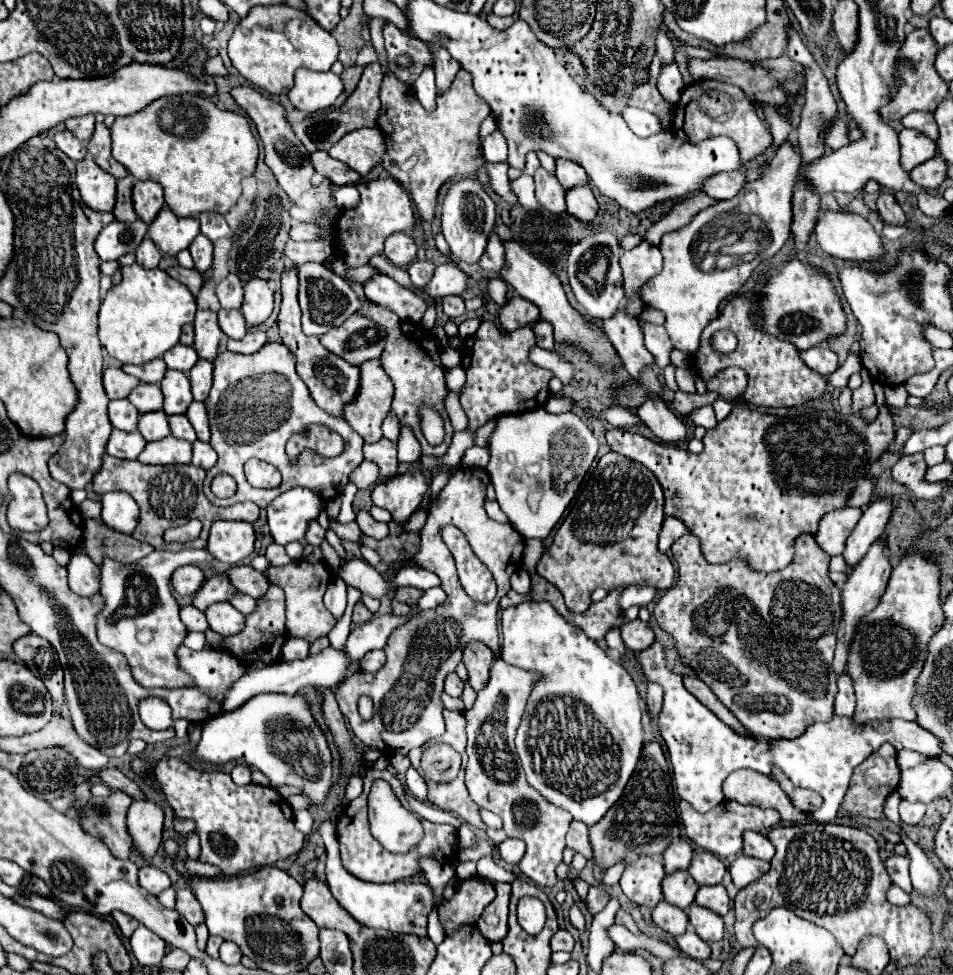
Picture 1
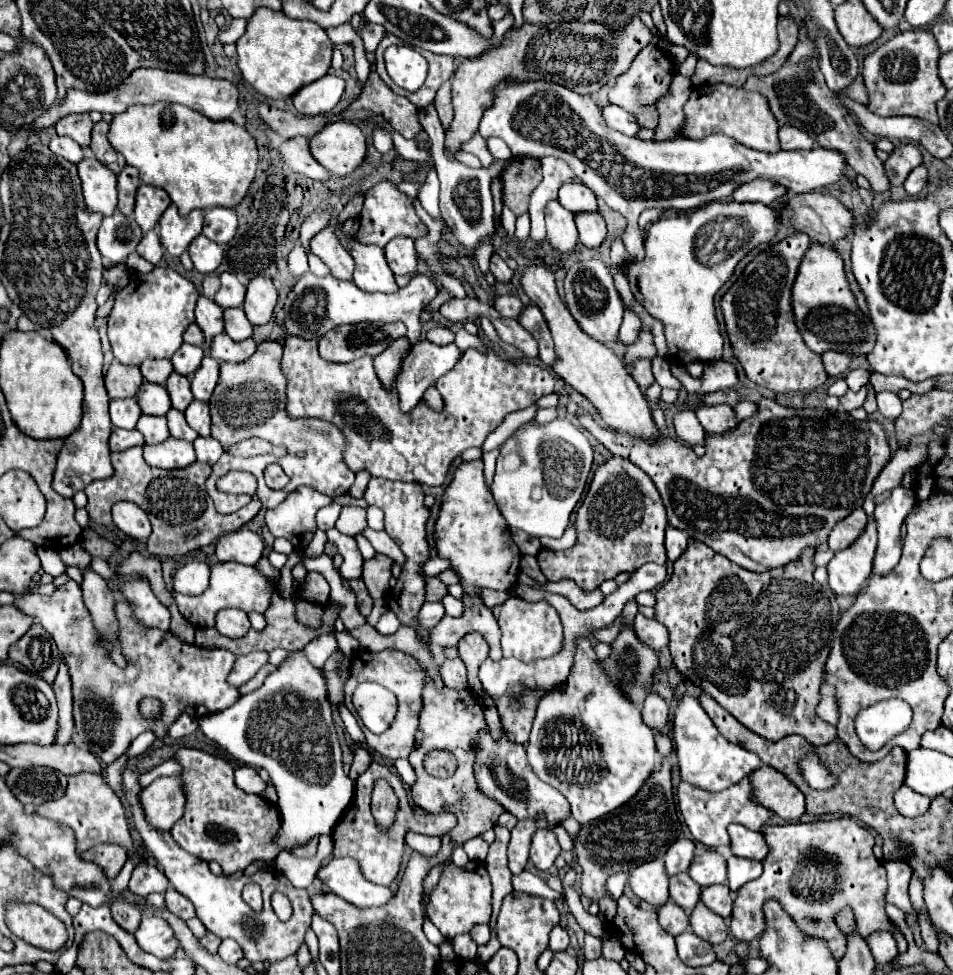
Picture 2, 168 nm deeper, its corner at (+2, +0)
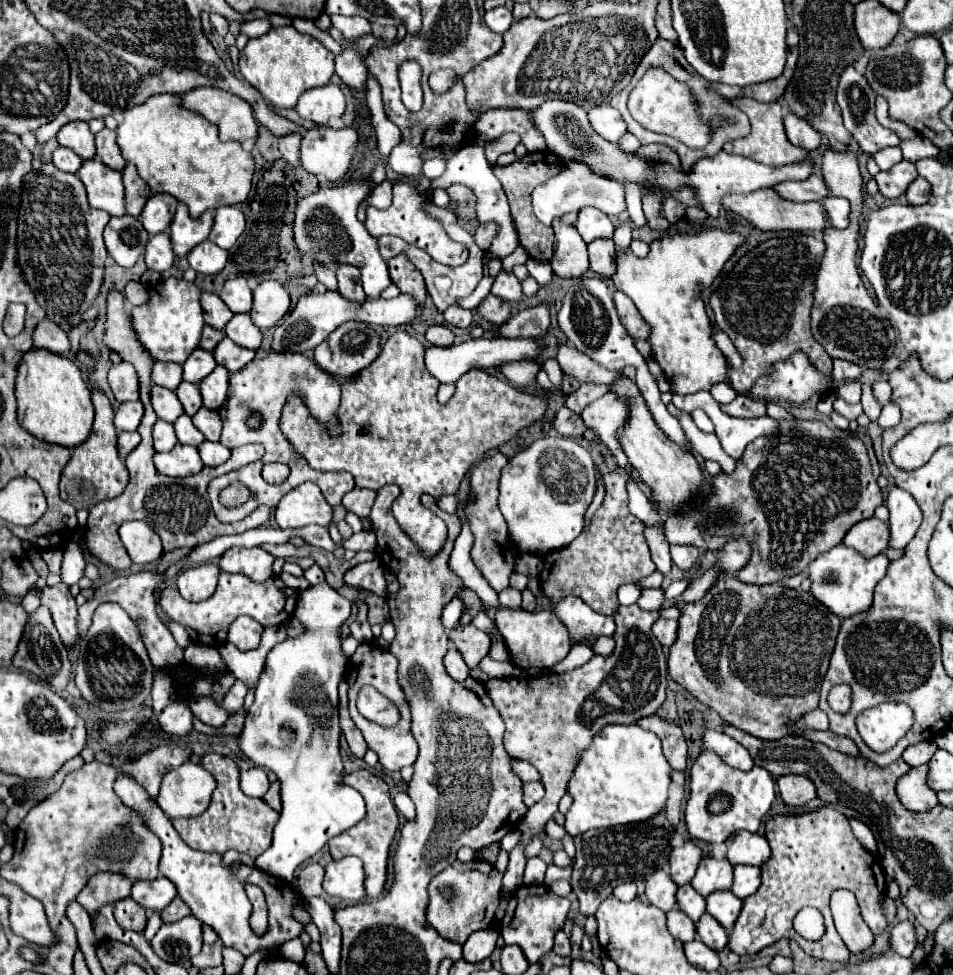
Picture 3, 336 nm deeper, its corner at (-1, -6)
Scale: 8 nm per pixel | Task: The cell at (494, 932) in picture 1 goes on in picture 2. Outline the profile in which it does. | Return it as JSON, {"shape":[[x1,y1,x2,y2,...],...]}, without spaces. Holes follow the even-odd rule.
{"shape":[[474,926,472,930,470,930,470,936,472,936,472,940,480,946,480,944,486,944,488,940,490,940,490,928,488,926]]}

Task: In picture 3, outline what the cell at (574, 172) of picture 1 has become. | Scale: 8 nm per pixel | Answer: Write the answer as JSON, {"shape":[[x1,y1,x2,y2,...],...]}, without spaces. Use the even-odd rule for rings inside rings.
{"shape":[[585,206,585,210,579,210,575,228,585,242,593,242,595,238,613,238,615,230,607,214,589,206]]}

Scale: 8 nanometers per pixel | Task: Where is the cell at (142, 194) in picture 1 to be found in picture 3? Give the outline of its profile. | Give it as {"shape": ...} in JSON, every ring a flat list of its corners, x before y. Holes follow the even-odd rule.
{"shape":[[153,194,143,212,141,212,141,222,143,222,143,228,149,232,149,234,159,234,159,232,165,232,173,220,173,214,175,214,175,208,177,208,177,200,169,194]]}

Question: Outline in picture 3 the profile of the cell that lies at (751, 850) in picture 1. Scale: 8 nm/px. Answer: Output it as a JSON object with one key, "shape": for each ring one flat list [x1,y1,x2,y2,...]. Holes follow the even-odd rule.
{"shape":[[737,830,727,838,727,860,737,866,737,864,749,864,749,866,763,866,769,856,769,844,763,836,747,832,747,830]]}

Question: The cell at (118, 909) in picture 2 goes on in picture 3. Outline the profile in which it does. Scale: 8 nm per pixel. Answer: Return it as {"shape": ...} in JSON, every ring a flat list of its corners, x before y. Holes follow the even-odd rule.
{"shape":[[125,898,115,902,115,920,123,930,143,932,147,914,145,914,145,908,139,906,133,898]]}

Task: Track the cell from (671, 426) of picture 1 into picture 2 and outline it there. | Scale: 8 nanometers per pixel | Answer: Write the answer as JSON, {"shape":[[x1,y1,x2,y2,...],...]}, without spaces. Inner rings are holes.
{"shape":[[638,360,638,362,634,362,634,366,630,366,630,374,632,374,632,378,640,384,642,390,646,390,646,388,654,382,652,366,650,366,648,360]]}

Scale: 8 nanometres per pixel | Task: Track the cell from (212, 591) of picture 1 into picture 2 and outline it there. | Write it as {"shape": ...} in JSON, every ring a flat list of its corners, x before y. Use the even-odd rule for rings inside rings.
{"shape":[[218,562,216,566,212,566,212,576,210,576,210,586,206,588,206,592,202,592,200,596,186,596,186,594,178,594,172,592,172,598,180,610,180,614,196,628,214,628,214,618,216,612,222,608,240,608,244,612,266,612,266,608,272,602,272,594,274,594,274,586,270,584,270,580,252,566,244,566,240,562]]}

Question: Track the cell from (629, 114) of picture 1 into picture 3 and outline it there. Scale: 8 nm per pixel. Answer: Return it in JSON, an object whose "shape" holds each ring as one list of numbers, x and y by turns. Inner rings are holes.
{"shape":[[599,104,589,110,591,126,597,134,601,134,609,142,619,142,619,138,627,132,627,124,623,122,619,110,609,104]]}

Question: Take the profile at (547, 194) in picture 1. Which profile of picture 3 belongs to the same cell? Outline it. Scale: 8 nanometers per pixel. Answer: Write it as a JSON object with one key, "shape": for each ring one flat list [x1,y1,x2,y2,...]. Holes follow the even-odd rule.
{"shape":[[559,218,553,222,555,232,555,254,551,258,551,268,561,278,579,278,587,272,589,260,587,260,587,244,583,238,579,238,579,232,563,224]]}

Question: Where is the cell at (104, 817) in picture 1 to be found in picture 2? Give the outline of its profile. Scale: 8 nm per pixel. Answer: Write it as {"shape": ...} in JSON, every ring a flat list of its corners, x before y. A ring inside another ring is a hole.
{"shape":[[102,844,98,848,92,848,88,852,82,854,84,860,90,860,94,864,98,864,108,880,114,880,118,876,118,872,122,870,122,866,126,864,126,852,124,848,116,846,116,844]]}

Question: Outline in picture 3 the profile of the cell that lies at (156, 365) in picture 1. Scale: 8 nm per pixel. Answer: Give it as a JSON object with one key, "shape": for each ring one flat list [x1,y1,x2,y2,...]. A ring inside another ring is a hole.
{"shape":[[155,362,153,364,153,372,151,372,151,380,157,386,175,390,179,386,179,382,183,380,183,368,175,362]]}

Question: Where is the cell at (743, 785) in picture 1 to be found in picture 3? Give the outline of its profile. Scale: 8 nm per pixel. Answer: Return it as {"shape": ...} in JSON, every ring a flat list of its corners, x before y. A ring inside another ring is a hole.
{"shape":[[779,776,775,778,777,796,787,808,801,808,815,798,815,786,805,776]]}

